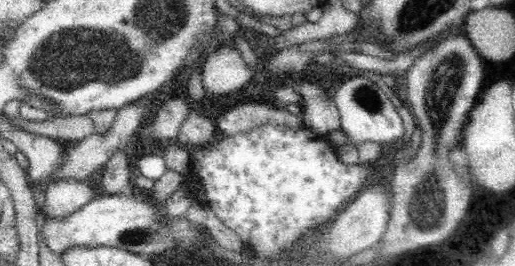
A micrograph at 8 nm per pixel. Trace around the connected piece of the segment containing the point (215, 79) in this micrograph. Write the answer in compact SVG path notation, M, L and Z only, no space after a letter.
M216 44L203 60L201 81L207 94L219 95L239 90L251 75L236 48L231 44Z

